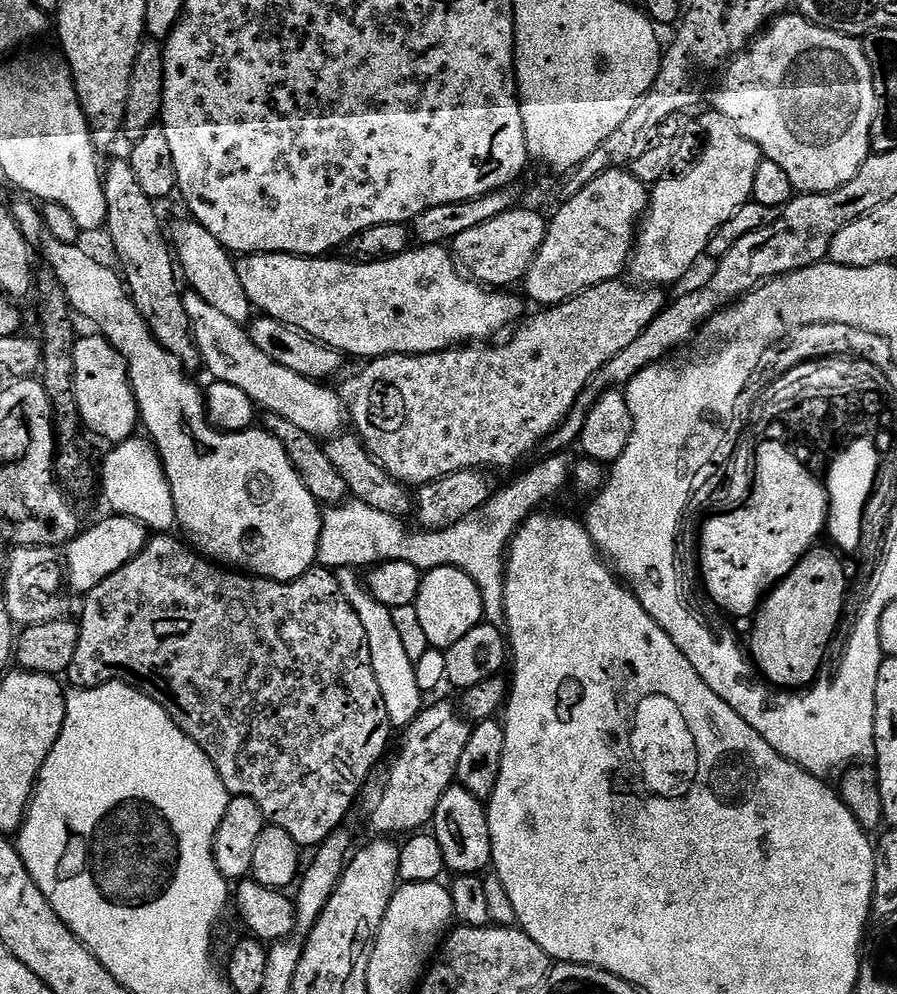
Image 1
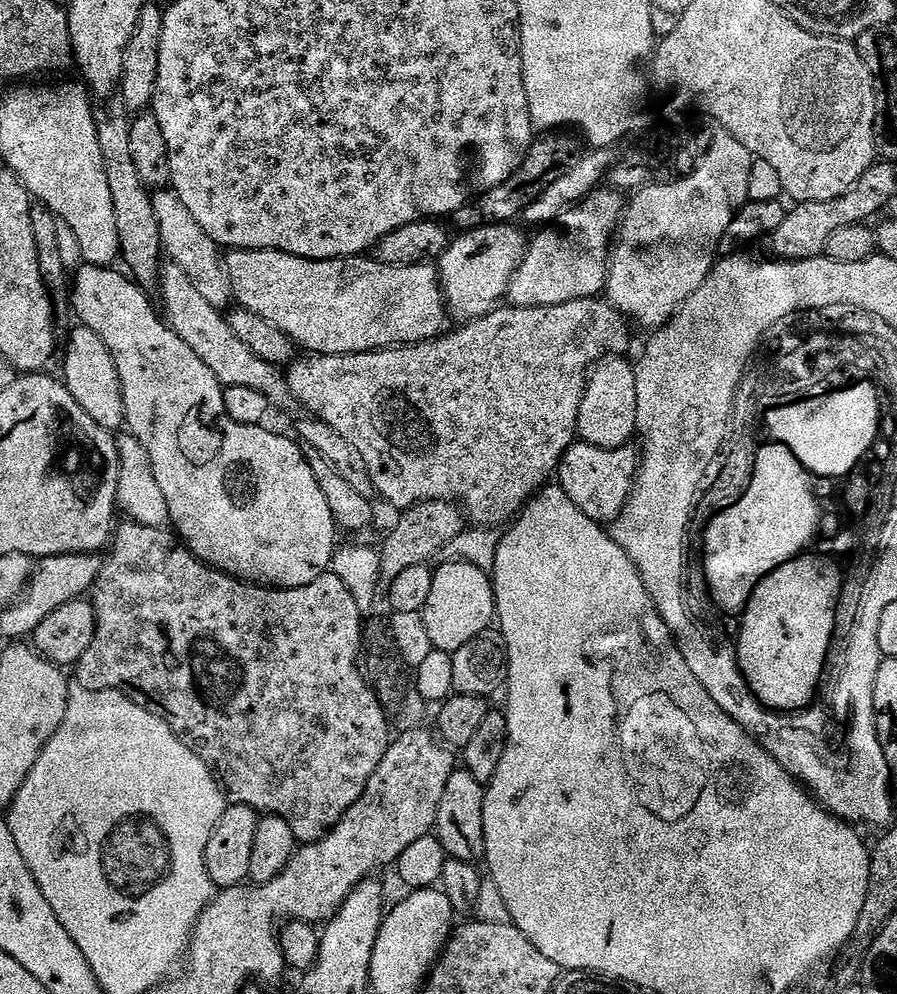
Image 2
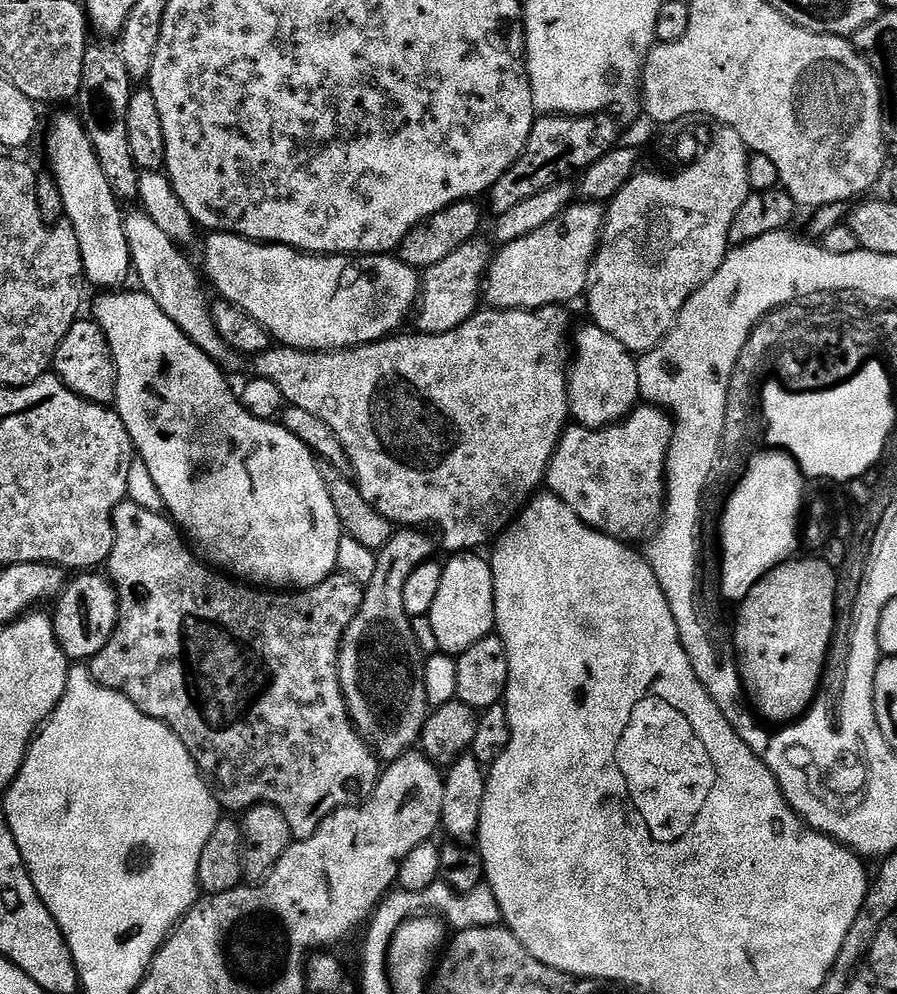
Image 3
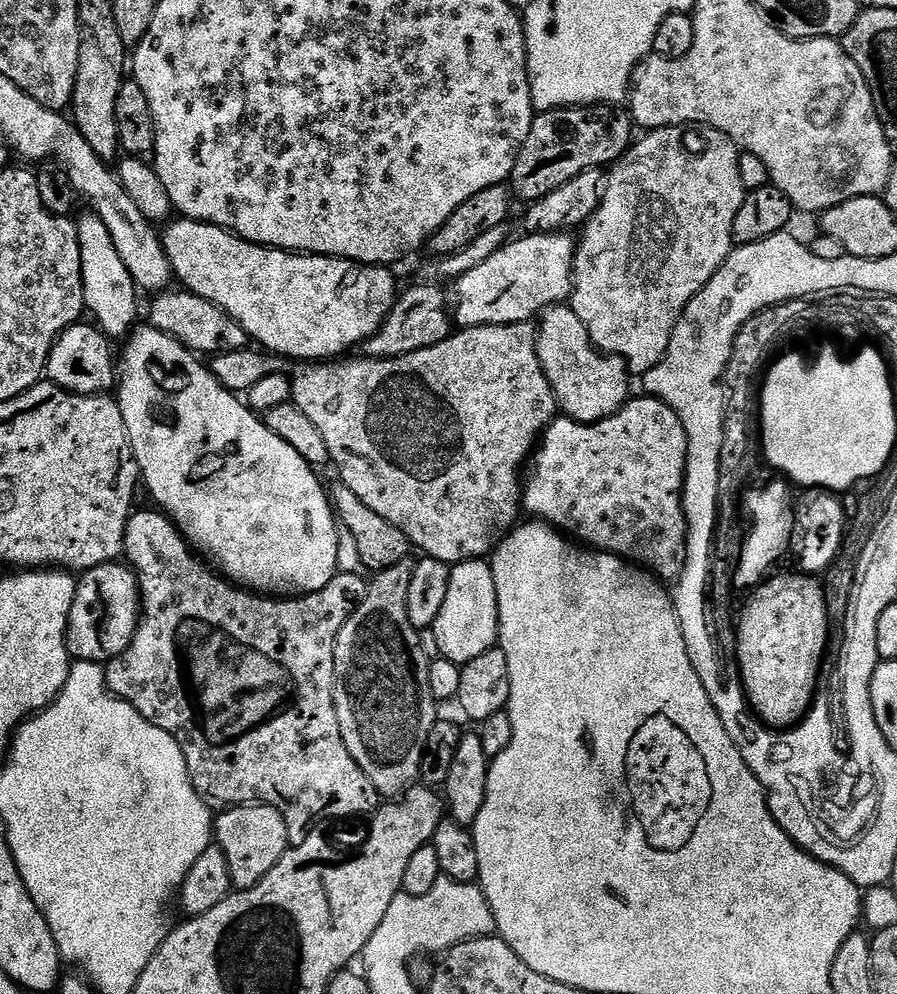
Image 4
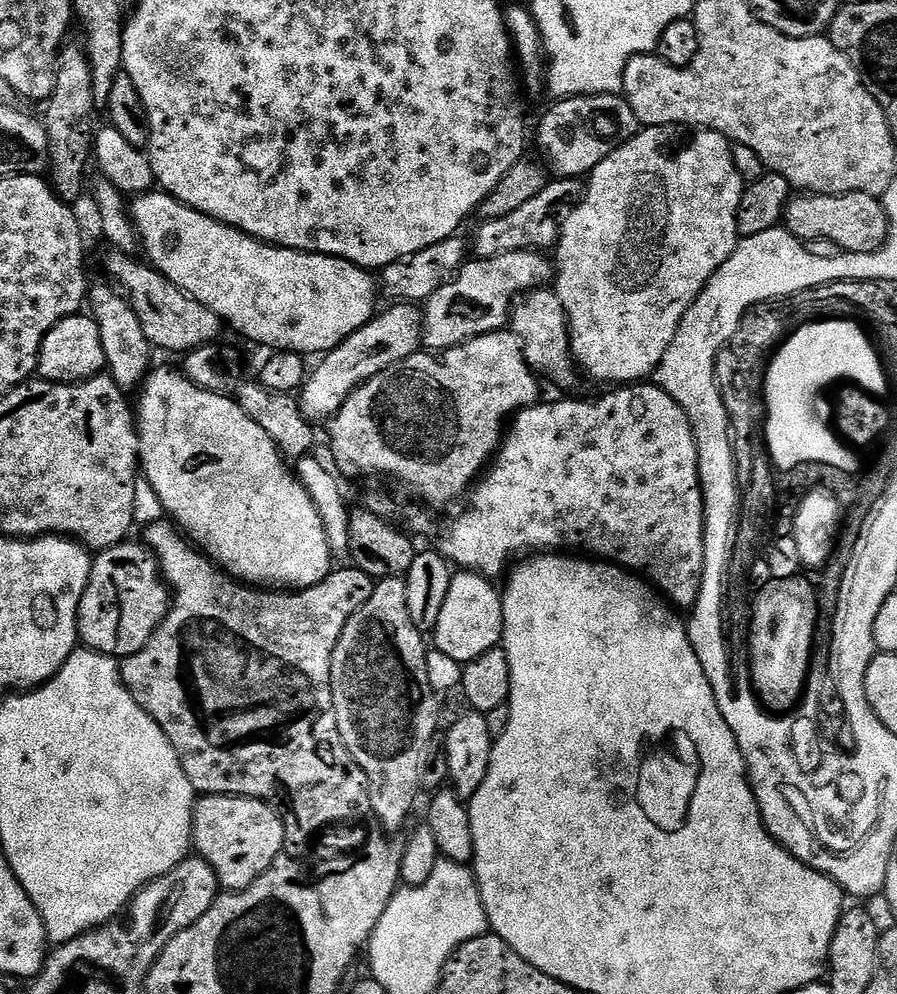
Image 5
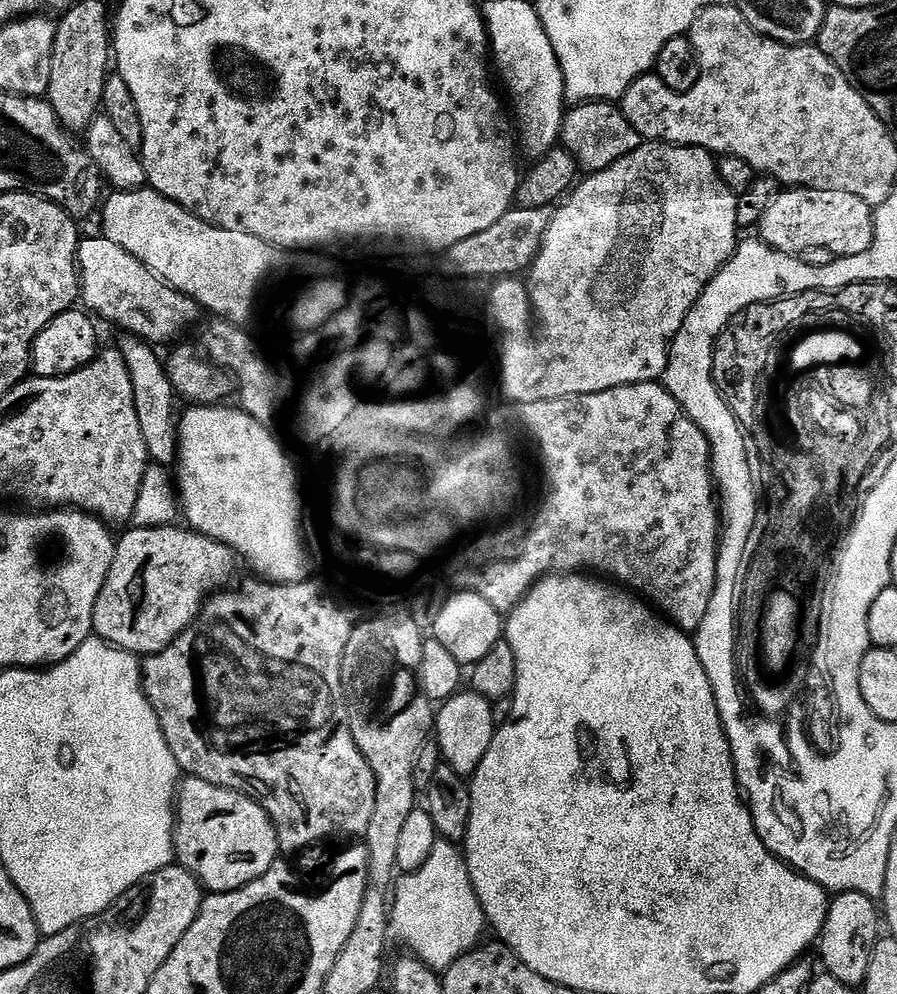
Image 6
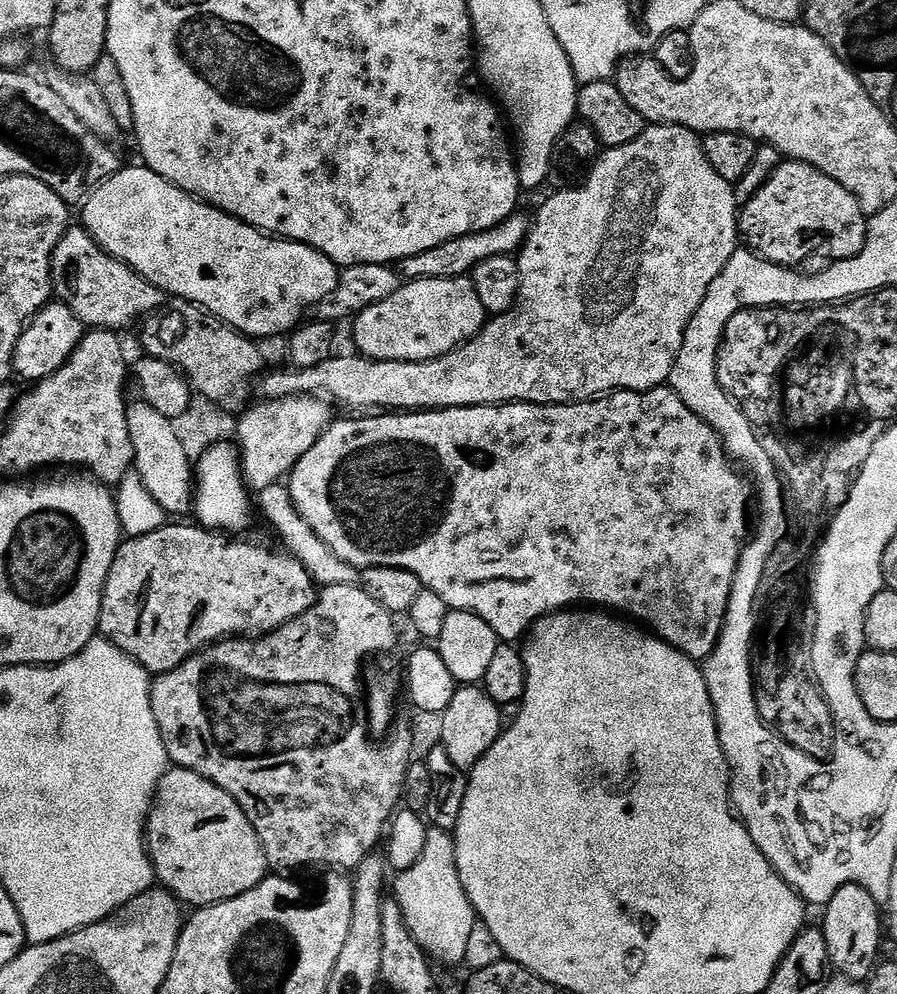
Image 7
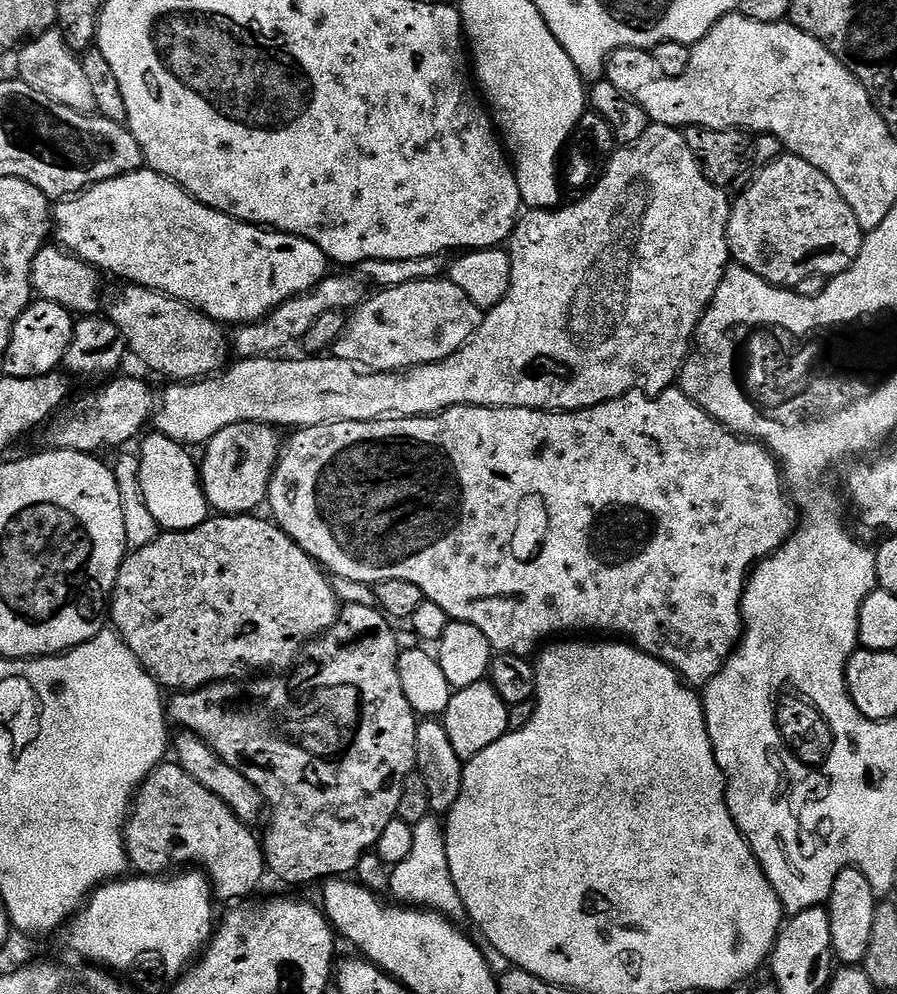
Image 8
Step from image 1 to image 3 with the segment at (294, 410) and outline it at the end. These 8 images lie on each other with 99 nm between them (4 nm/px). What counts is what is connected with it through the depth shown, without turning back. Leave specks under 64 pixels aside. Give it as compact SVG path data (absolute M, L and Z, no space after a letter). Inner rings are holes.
M135 210L123 217L125 240L128 243L130 258L132 259L132 272L140 279L139 287L168 317L176 323L186 334L194 346L198 346L221 369L229 370L238 361L237 353L231 346L216 333L216 325L212 322L212 310L210 300L204 297L200 289L201 275L198 268L184 257L185 249L173 242L168 234L163 233L158 226L142 210ZM197 272L197 274L196 274Z

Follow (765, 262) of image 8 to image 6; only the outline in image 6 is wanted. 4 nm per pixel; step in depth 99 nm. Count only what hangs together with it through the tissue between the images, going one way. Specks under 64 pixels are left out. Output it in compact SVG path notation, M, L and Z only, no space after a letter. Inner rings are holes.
M788 186L777 191L770 210L762 214L758 225L759 239L774 250L799 254L807 248L830 250L837 258L866 254L874 242L876 218L874 209L862 198L846 194L846 190L826 190L807 186Z

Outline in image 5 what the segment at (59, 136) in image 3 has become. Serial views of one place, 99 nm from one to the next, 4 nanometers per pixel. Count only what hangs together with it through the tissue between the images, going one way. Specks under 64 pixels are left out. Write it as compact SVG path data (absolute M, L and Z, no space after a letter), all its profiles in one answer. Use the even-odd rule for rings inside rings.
M111 283L108 284L91 285L90 315L96 321L102 338L107 375L112 377L112 381L125 394L132 394L143 385L144 377L153 367L154 349L142 330L142 322L138 322L138 314L134 314L131 304L128 303L127 295L121 294Z

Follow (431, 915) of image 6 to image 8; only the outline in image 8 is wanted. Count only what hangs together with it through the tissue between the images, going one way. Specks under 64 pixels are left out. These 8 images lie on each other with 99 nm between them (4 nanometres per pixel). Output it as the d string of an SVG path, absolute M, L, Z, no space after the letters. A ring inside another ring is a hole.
M430 814L422 818L422 822L412 825L414 846L410 846L410 854L406 854L406 858L402 858L402 862L392 868L390 892L405 905L439 912L453 922L460 922L460 919L465 919L466 913L462 898L458 898L458 886L454 886L454 878L450 878L450 858L446 858L444 825L445 821L436 814Z

